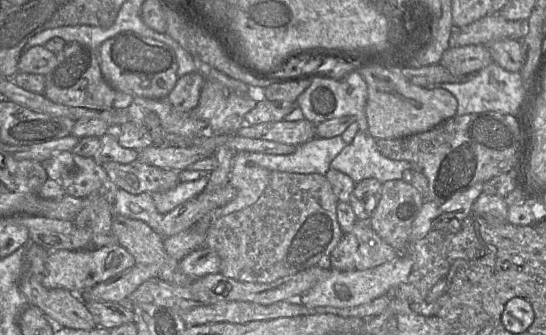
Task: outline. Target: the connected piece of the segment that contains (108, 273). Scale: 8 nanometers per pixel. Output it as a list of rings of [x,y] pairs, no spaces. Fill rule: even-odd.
[[[118,243],[99,248],[54,250],[49,252],[42,285],[49,289],[64,288],[79,293],[88,287],[113,277],[135,263],[132,254]]]

